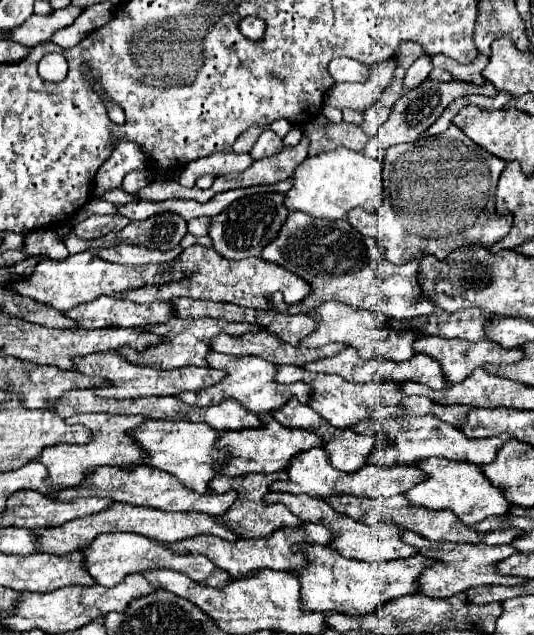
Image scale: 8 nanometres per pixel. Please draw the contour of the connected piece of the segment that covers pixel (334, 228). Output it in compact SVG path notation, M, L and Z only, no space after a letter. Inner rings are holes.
M290 212L276 240L264 248L262 260L292 270L310 284L310 294L302 302L282 308L284 314L306 314L328 300L384 314L394 320L412 320L434 312L434 304L420 292L418 262L410 260L402 266L390 264L378 242L362 236L348 220L320 220L304 212Z

